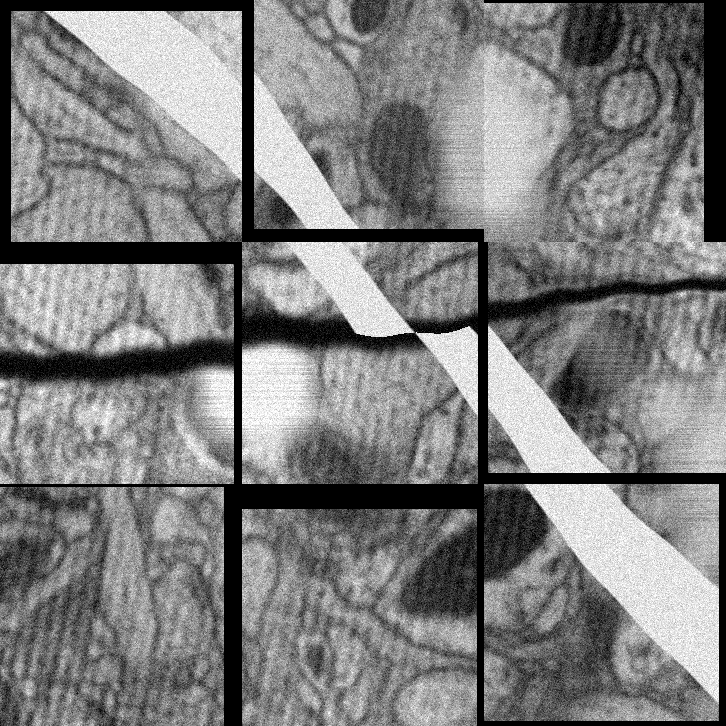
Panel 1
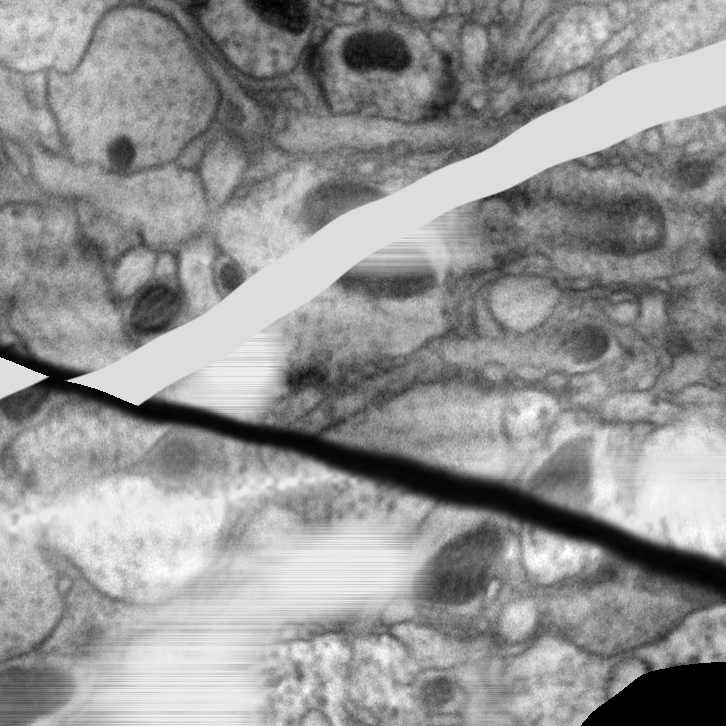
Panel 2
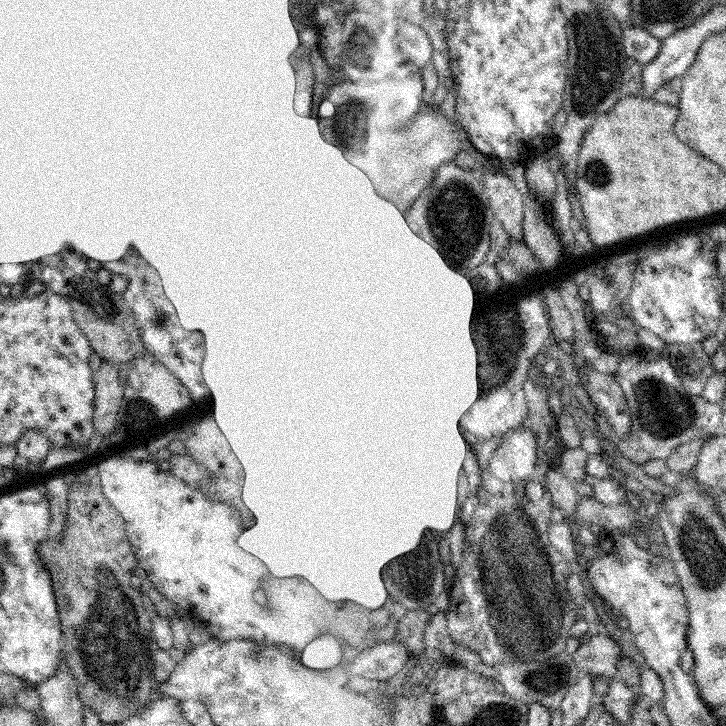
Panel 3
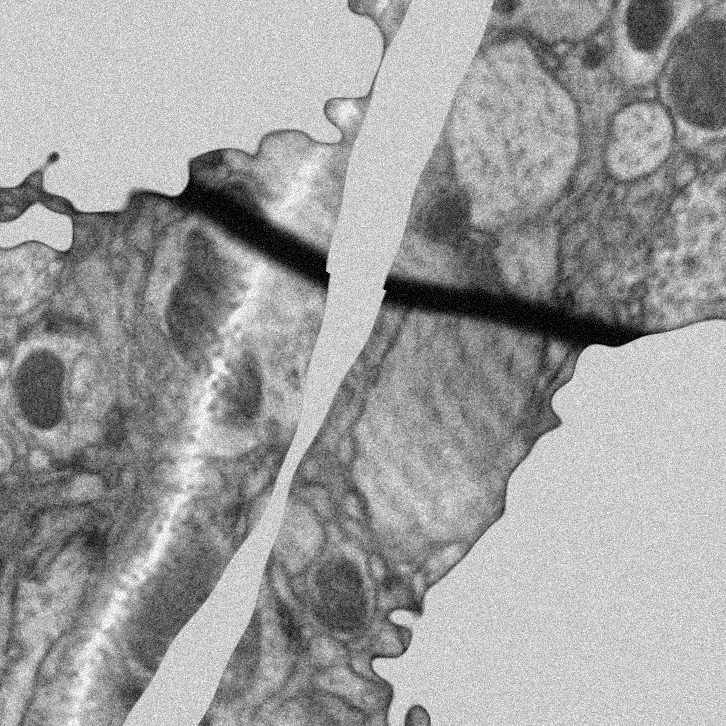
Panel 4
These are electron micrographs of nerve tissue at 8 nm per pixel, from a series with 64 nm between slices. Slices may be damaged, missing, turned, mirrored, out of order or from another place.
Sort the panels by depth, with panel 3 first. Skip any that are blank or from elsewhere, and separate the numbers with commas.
3, 4, 2, 1

